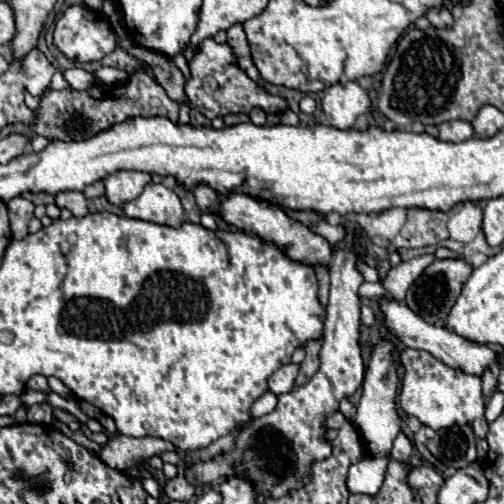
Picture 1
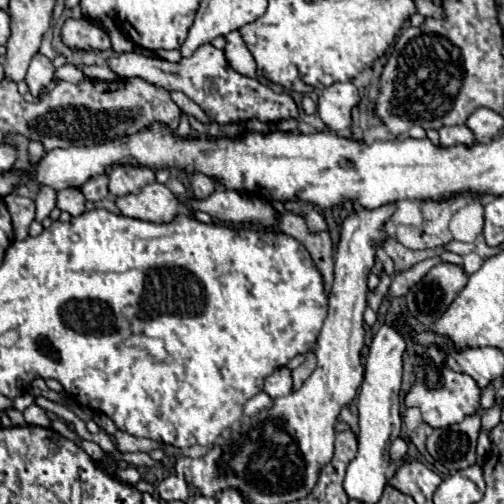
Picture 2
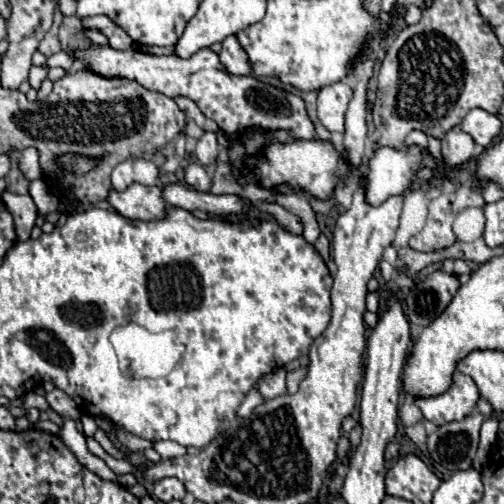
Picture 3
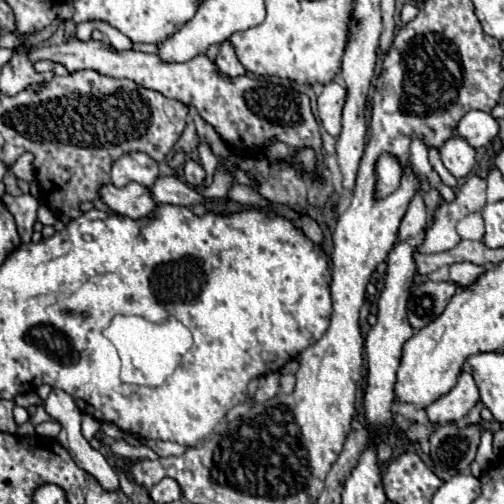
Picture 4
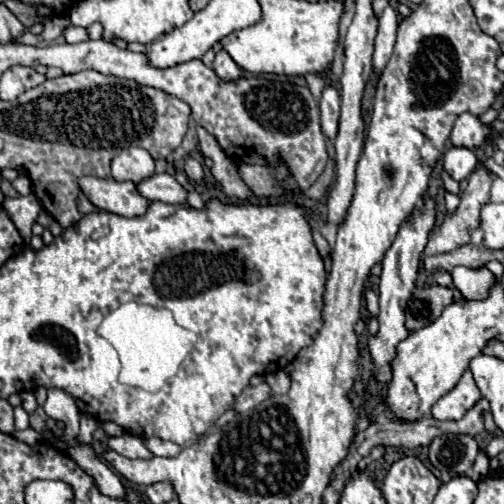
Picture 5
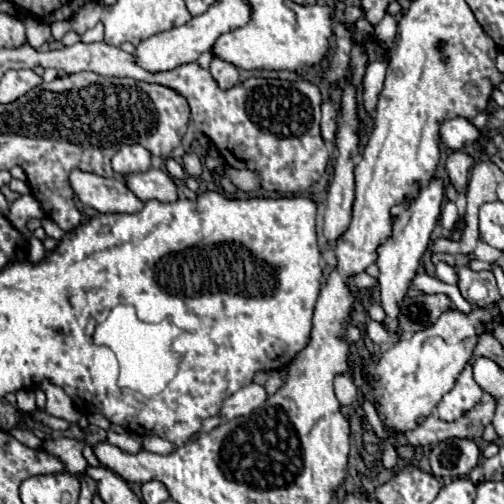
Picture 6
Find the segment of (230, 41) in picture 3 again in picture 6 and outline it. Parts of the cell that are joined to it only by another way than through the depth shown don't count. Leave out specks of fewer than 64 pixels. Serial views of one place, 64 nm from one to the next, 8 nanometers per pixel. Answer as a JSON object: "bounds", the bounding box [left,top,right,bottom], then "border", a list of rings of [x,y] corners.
{"bounds":[210,58,238,88],"border":[[[214,58],[210,64],[210,72],[214,80],[220,84],[220,88],[232,88],[238,82],[238,68],[222,58]]]}

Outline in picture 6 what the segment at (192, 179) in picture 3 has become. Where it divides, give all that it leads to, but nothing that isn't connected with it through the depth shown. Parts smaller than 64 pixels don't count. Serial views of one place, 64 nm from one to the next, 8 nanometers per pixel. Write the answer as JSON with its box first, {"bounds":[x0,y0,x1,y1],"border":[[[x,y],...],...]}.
{"bounds":[184,152,202,178],"border":[[[188,152],[188,154],[184,154],[184,170],[186,170],[186,174],[188,176],[192,176],[192,178],[198,178],[200,174],[202,174],[202,162],[200,162],[200,158],[196,156],[196,154],[192,154],[192,152]]]}

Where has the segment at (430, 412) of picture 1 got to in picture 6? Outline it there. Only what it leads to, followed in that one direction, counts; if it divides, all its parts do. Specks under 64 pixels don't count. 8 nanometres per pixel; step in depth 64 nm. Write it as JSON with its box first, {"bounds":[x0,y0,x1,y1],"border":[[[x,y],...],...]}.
{"bounds":[436,368,482,422],"border":[[[464,368],[462,374],[456,380],[456,386],[438,402],[436,406],[436,414],[440,420],[446,422],[454,422],[458,420],[464,412],[468,412],[470,408],[474,408],[480,398],[482,398],[482,388],[474,382],[472,378],[472,368]]]}

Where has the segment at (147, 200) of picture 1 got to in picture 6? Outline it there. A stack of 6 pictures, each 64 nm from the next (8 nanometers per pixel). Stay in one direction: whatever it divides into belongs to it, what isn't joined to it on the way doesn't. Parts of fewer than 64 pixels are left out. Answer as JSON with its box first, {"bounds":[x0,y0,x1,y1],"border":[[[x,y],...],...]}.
{"bounds":[70,170,144,214],"border":[[[74,170],[70,174],[70,184],[78,198],[98,212],[136,214],[144,206],[144,202],[134,196],[120,176],[102,178],[90,172]]]}

